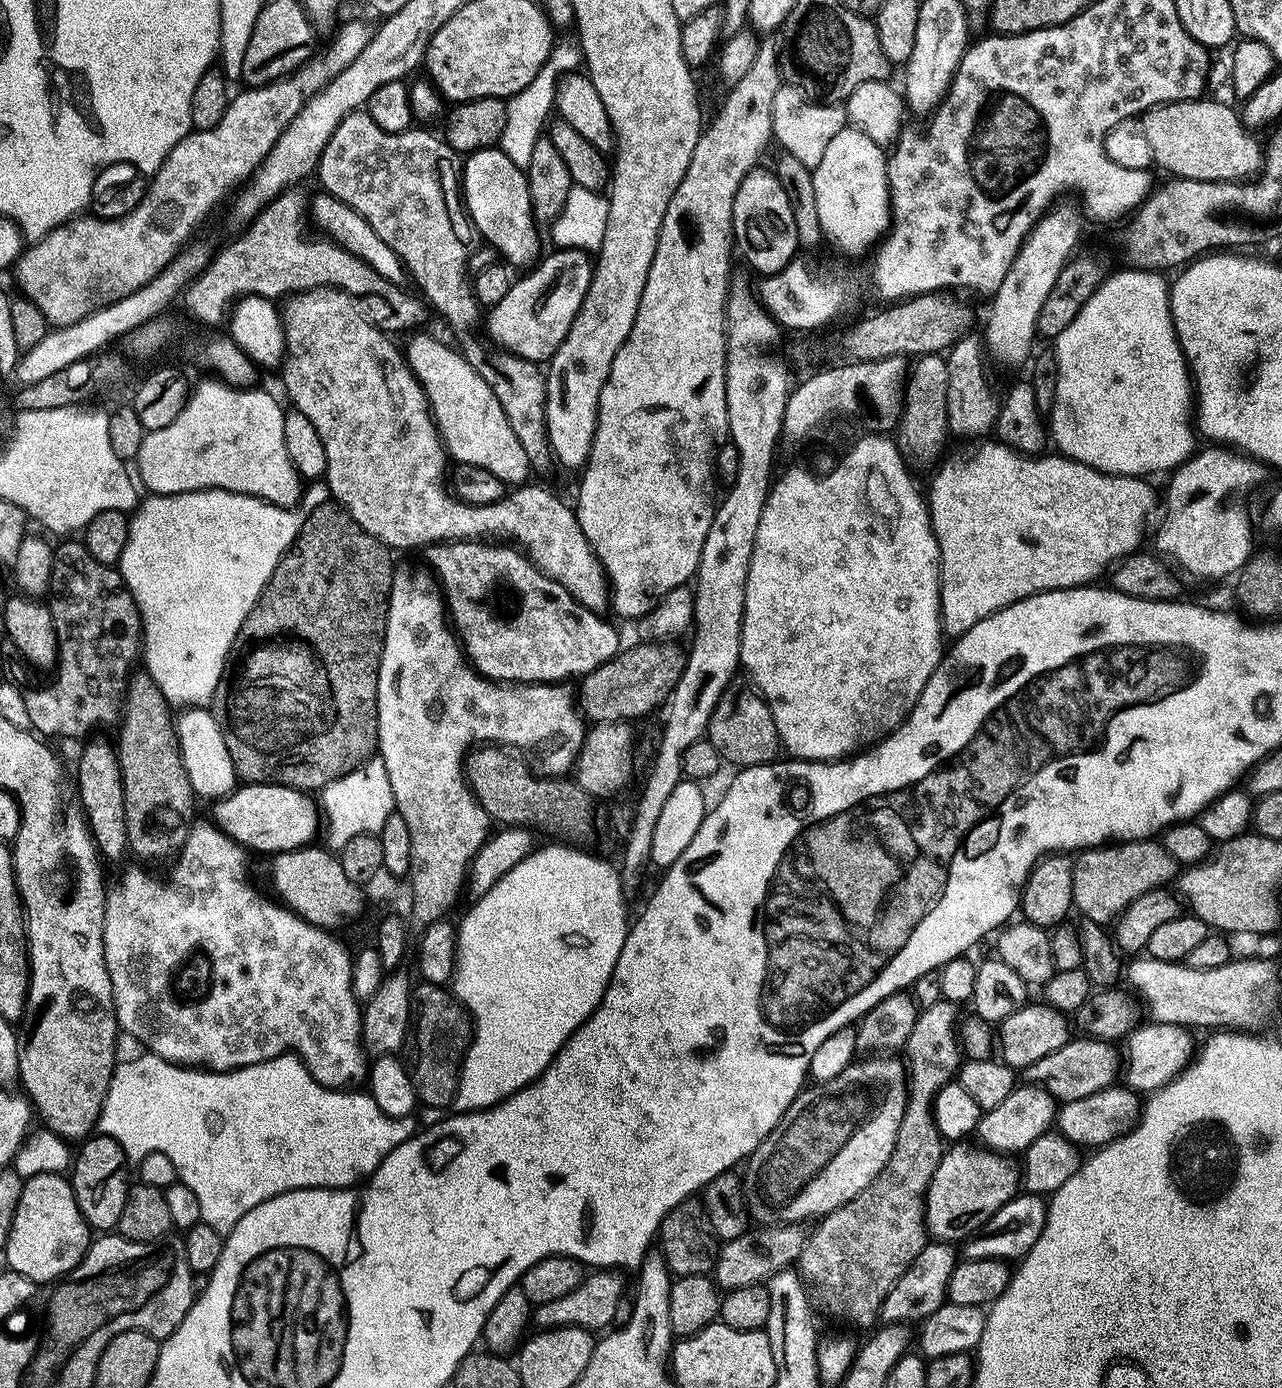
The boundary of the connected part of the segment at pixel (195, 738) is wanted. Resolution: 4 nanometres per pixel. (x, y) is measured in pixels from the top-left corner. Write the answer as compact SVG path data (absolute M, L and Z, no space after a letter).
M193 708L185 713L184 717L181 715L176 721L176 734L180 737L180 753L188 780L192 783L192 791L197 797L205 796L211 802L219 802L238 788L238 769L228 745L225 725L221 721L220 725L204 708Z

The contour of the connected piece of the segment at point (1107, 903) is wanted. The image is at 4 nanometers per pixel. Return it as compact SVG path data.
M1146 839L1089 848L1075 857L1072 873L1072 903L1075 911L1080 911L1085 921L1108 926L1108 923L1111 925L1119 920L1125 909L1136 899L1169 885L1168 882L1177 877L1178 865L1176 859L1164 849L1163 843Z

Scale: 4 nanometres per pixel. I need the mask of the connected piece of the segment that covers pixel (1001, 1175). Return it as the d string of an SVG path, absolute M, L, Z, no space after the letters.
M956 1142L945 1151L942 1162L934 1174L934 1178L928 1187L928 1195L924 1206L924 1223L926 1232L933 1241L943 1242L953 1245L956 1240L959 1242L967 1241L969 1238L977 1235L980 1229L1002 1210L1018 1194L1022 1186L1022 1172L1015 1159L999 1152L990 1152L981 1150L979 1147L971 1148L971 1143Z

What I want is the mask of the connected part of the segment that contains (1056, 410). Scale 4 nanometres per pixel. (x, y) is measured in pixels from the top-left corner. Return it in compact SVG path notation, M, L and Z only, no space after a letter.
M1123 270L1117 276L1109 275L1105 279L1104 283L1100 285L1094 295L1085 301L1083 308L1077 317L1070 322L1068 329L1062 333L1061 336L1055 337L1054 345L1056 350L1057 358L1057 396L1056 403L1052 408L1050 415L1050 436L1057 444L1059 451L1063 455L1067 456L1070 460L1077 460L1080 464L1085 464L1091 468L1096 468L1099 472L1107 472L1110 476L1139 476L1141 478L1151 477L1151 472L1165 472L1165 474L1171 474L1180 467L1181 464L1185 464L1187 460L1192 459L1194 453L1197 451L1198 445L1196 445L1196 440L1198 441L1197 433L1194 431L1194 381L1190 375L1190 369L1188 367L1188 359L1184 357L1184 351L1180 345L1180 339L1176 333L1176 327L1172 321L1172 301L1170 299L1170 284L1169 281L1164 281L1163 275L1157 274L1155 271L1133 271L1133 270Z

